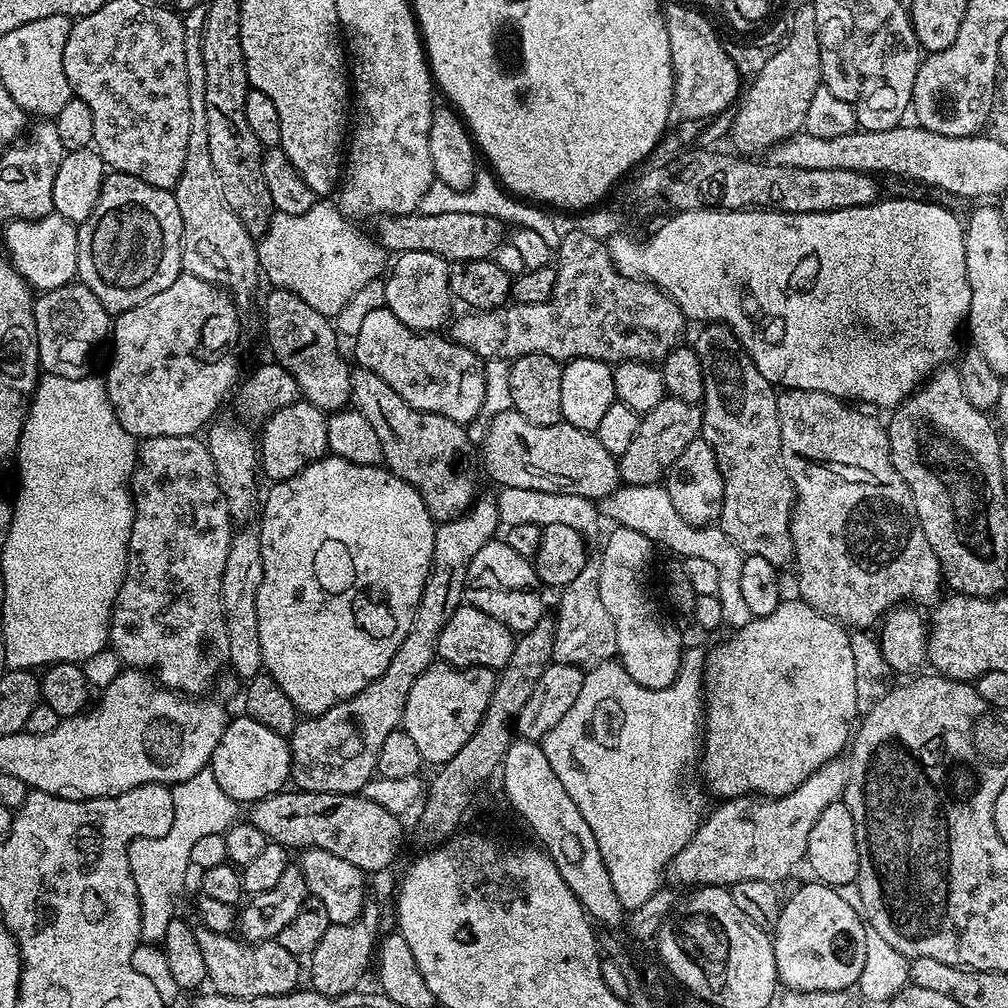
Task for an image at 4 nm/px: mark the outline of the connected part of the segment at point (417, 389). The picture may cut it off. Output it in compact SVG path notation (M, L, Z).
M387 306L372 308L360 320L356 328L356 361L359 367L370 370L394 390L407 404L430 414L442 414L454 422L468 426L481 411L485 411L486 382L484 381L484 364L466 346L456 344L447 335L431 332L415 332L406 327Z

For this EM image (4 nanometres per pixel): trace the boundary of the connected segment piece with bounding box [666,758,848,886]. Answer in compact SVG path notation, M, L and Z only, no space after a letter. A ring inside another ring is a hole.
M837 758L822 765L806 778L806 782L785 796L734 796L717 803L720 805L701 819L690 842L674 854L666 869L667 883L672 886L731 886L749 878L762 878L762 882L775 885L787 881L790 870L794 870L794 862L808 855L810 830L814 822L818 822L818 814L843 797L846 785L848 765Z

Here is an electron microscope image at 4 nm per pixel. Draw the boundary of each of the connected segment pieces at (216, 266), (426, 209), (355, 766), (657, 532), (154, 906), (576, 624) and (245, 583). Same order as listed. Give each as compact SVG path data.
M207 7L192 8L183 13L186 42L186 78L190 94L190 142L186 146L186 162L175 186L178 214L182 214L184 243L180 245L180 262L189 276L197 276L224 289L237 301L243 302L256 288L256 275L261 275L257 241L238 222L222 194L214 162L210 162L210 138L206 134L206 66L202 58L202 30Z
M488 170L477 171L474 182L466 189L451 188L445 184L433 182L426 190L426 194L422 194L422 202L418 211L422 214L486 214L498 218L501 222L507 222L509 225L512 223L512 226L516 228L535 230L536 233L542 234L546 246L550 246L553 250L560 246L562 232L561 229L556 229L556 224L552 221L551 214L553 213L527 199L517 198L507 191L495 175Z
M492 498L489 500L477 499L472 507L458 518L436 524L432 564L428 567L428 577L416 607L414 622L410 622L410 630L406 638L402 638L402 646L398 646L394 658L390 658L390 666L386 666L386 670L378 679L370 682L370 686L366 686L358 694L351 696L349 700L339 700L334 706L330 706L330 710L321 712L315 718L301 719L296 729L292 731L290 737L292 775L290 780L297 789L306 792L329 792L351 796L363 793L368 781L377 775L378 750L382 750L382 742L386 742L388 735L401 727L406 710L406 698L410 698L410 689L414 687L417 678L437 659L436 647L438 638L442 634L442 626L450 622L454 610L459 608L465 599L470 562L474 562L474 554L478 554L482 546L492 541L497 535L496 528L500 527L500 515L496 509L495 499Z
M663 483L634 486L621 486L611 495L599 501L598 507L605 517L613 521L613 525L630 530L638 530L653 545L669 548L677 552L680 558L707 558L718 570L718 590L720 601L724 607L724 624L739 626L753 619L750 610L746 610L746 602L742 598L742 562L745 553L719 526L697 526L686 522L678 510L674 510L674 502L670 502L670 494Z
M211 767L198 770L194 778L172 788L174 798L174 818L165 836L141 836L128 845L130 870L140 899L140 934L145 941L163 941L166 926L174 919L176 891L184 884L190 873L190 849L205 834L225 833L237 823L238 805L218 786Z
M599 563L585 564L583 573L564 585L558 596L558 607L554 612L556 637L554 638L553 661L557 664L576 664L585 670L605 664L616 656L618 638L614 622L602 606L602 594L598 590Z
M244 526L233 531L230 550L226 554L226 570L222 570L222 610L228 639L228 664L244 682L261 675L264 668L258 642L258 586L262 586L262 546L255 527Z

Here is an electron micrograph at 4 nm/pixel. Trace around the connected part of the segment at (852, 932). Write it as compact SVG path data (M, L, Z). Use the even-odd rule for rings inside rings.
M802 884L795 891L783 901L772 936L779 983L794 992L842 992L856 986L866 959L865 921L829 885Z

